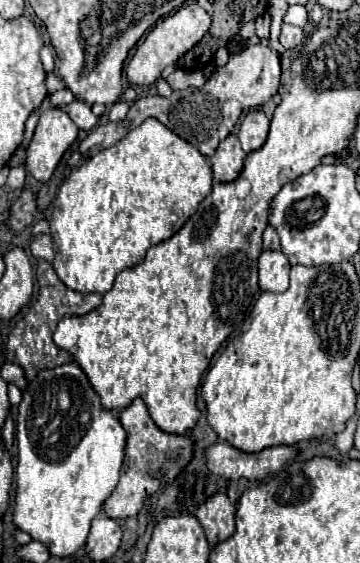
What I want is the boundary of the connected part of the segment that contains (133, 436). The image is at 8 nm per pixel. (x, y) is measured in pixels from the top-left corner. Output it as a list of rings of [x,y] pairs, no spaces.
[[[135,398],[119,414],[119,420],[127,432],[125,460],[123,460],[123,468],[121,468],[121,480],[119,480],[117,488],[113,490],[113,494],[103,504],[103,514],[109,518],[115,518],[115,520],[135,516],[143,508],[141,498],[145,502],[151,494],[155,494],[161,488],[163,482],[169,484],[183,470],[183,466],[187,466],[187,462],[191,460],[191,452],[193,452],[193,442],[189,440],[189,436],[165,434],[155,426],[155,422],[151,420],[147,406],[141,398]]]

